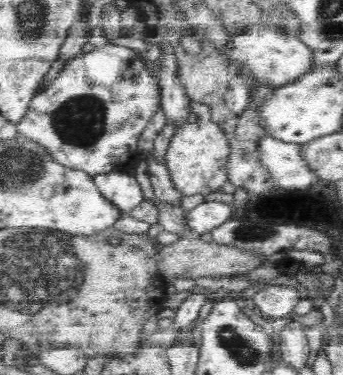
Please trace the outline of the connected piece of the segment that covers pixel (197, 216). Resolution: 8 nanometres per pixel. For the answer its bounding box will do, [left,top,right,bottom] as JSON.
[188,200,235,238]

